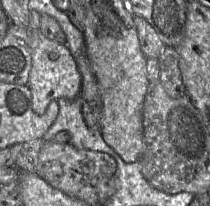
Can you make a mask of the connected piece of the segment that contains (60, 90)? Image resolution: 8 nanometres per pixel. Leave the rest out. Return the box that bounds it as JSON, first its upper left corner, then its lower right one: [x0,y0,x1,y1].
[28,29,82,115]

